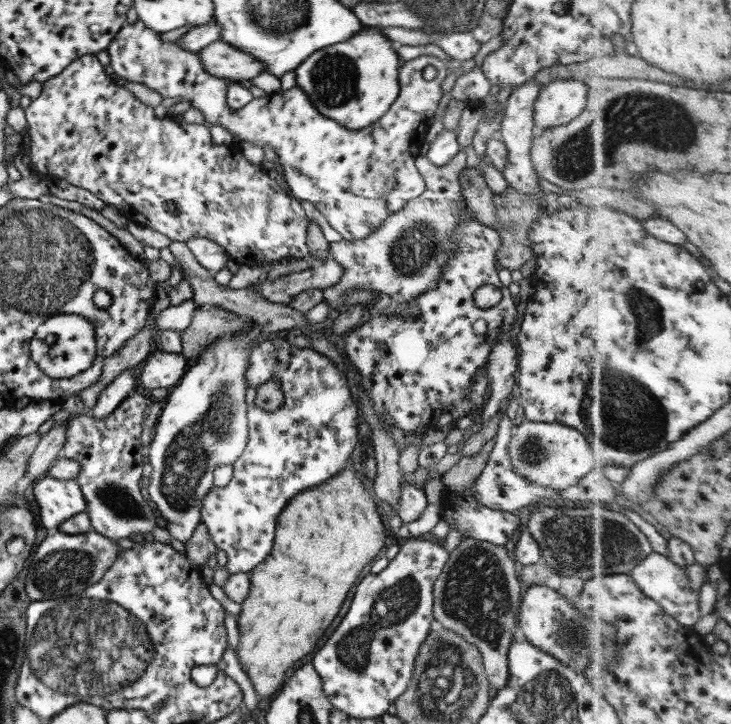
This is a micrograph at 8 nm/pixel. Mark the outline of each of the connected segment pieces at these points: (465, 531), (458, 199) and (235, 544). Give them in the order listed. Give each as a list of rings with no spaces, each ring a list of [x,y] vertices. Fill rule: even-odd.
[[[471,482],[464,490],[460,492],[447,492],[445,489],[440,494],[443,497],[441,501],[438,518],[445,520],[447,528],[455,528],[461,539],[475,538],[478,541],[491,542],[495,546],[504,547],[515,534],[515,530],[519,526],[519,517],[516,513],[503,512],[500,510],[493,510],[485,505],[481,505],[475,497],[472,496],[474,492],[475,482]]]
[[[459,149],[445,166],[437,168],[424,156],[417,155],[414,165],[424,180],[424,191],[419,196],[408,200],[396,213],[389,214],[366,238],[341,240],[328,244],[329,257],[339,264],[342,271],[339,281],[333,284],[333,287],[329,286],[322,289],[324,302],[330,308],[342,310],[345,307],[352,307],[349,304],[343,304],[343,297],[341,296],[347,295],[353,290],[368,291],[375,295],[373,301],[363,304],[363,306],[367,306],[369,315],[379,312],[379,316],[397,316],[401,312],[401,314],[413,316],[413,307],[409,307],[409,304],[417,296],[427,293],[438,284],[440,273],[447,264],[447,260],[456,256],[456,246],[454,246],[452,235],[458,223],[466,218],[466,212],[468,212],[463,201],[463,195],[461,195],[459,179],[457,179],[458,174],[466,168],[465,159],[466,154]]]
[[[274,337],[272,340],[269,340],[269,342],[261,342],[258,347],[250,353],[250,358],[247,362],[247,370],[245,370],[245,379],[247,379],[247,382],[245,382],[247,383],[247,392],[245,392],[245,405],[247,405],[247,414],[245,414],[245,417],[247,417],[247,444],[245,444],[245,448],[243,448],[239,458],[231,464],[232,477],[227,483],[227,486],[223,486],[223,488],[215,488],[213,486],[209,490],[209,493],[201,498],[201,508],[199,512],[199,520],[205,525],[205,529],[207,529],[207,533],[209,533],[209,537],[211,537],[215,548],[226,552],[225,567],[227,572],[231,574],[238,572],[248,573],[265,559],[267,553],[272,549],[277,517],[283,508],[285,508],[285,505],[297,494],[314,488],[315,486],[320,486],[320,484],[329,480],[333,474],[339,473],[341,468],[345,468],[345,464],[350,460],[349,456],[351,456],[351,452],[353,452],[353,448],[355,448],[355,444],[357,444],[357,435],[359,435],[356,428],[357,401],[355,400],[350,380],[340,372],[329,358],[318,354],[309,347],[295,348],[295,346],[289,344],[285,338]],[[271,378],[275,378],[275,380],[279,382],[279,388],[281,388],[283,394],[283,403],[281,403],[281,408],[277,410],[266,411],[255,405],[255,392],[257,386],[261,385],[265,380],[271,380]]]

